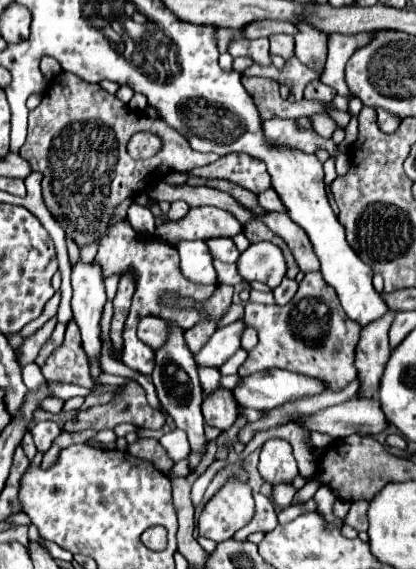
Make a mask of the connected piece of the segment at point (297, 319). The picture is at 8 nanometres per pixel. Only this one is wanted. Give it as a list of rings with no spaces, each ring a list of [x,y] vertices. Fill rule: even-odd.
[[[320,271],[304,275],[296,295],[284,307],[246,303],[244,321],[258,331],[260,341],[238,369],[240,377],[278,367],[326,379],[332,391],[344,389],[352,379],[358,377],[354,355],[362,327],[346,317],[338,303],[336,291],[324,281]]]

